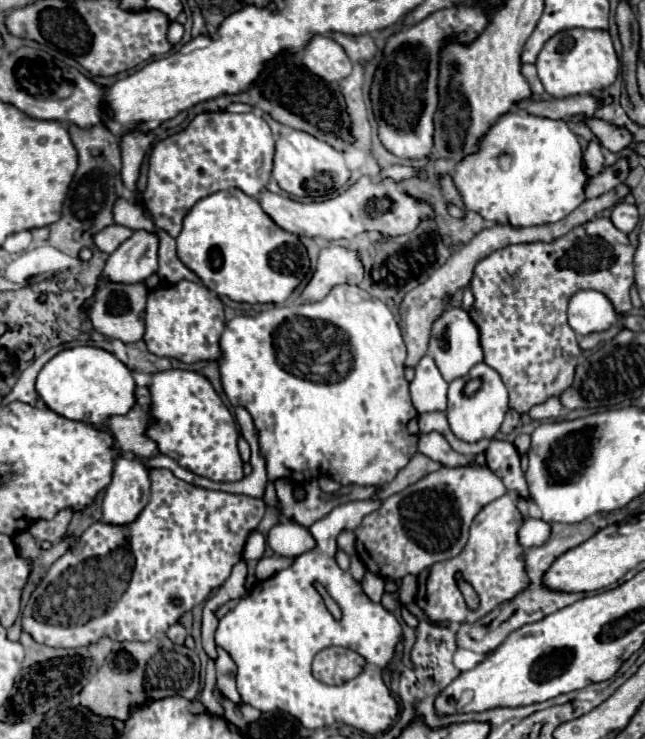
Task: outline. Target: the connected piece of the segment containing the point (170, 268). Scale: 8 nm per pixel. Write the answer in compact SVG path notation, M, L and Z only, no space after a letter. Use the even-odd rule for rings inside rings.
M160 232L160 250L158 250L158 276L162 284L176 284L180 280L194 280L198 282L198 276L188 270L176 256L176 242L170 234Z

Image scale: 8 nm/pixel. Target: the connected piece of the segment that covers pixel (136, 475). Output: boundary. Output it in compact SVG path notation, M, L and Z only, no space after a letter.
M118 456L114 462L112 482L106 488L104 502L102 502L104 522L108 522L108 524L132 522L142 512L142 508L148 504L148 498L150 498L150 468L146 468L144 458L140 458L140 456L134 456L134 458Z

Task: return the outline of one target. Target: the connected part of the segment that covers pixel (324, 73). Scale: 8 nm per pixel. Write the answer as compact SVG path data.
M314 36L302 52L302 60L310 72L326 82L336 82L352 72L352 62L344 48L330 36Z

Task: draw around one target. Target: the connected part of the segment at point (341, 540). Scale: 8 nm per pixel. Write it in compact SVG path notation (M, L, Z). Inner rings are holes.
M344 530L344 532L338 536L338 548L344 550L346 554L354 554L354 532Z

